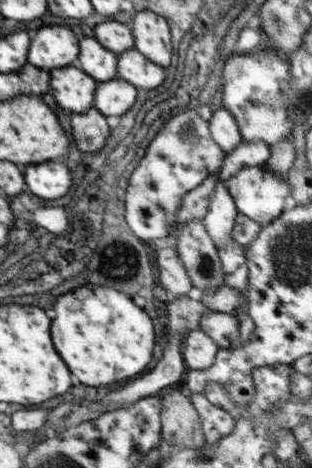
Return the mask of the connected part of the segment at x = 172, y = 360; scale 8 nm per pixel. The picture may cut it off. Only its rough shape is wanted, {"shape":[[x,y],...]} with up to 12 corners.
{"shape":[[190,331],[170,334],[146,376],[109,393],[106,402],[134,403],[177,382]]}

